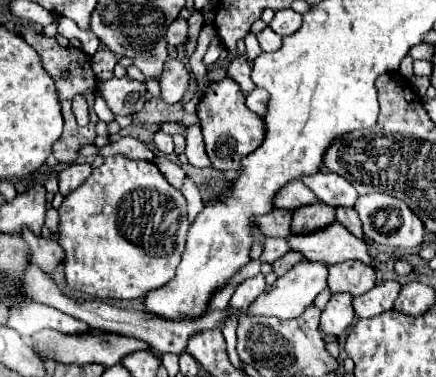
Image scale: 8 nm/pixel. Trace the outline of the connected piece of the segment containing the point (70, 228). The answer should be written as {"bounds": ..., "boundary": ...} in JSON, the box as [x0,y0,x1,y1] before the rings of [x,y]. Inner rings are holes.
{"bounds":[60,156,186,300],"boundary":[[[110,156],[100,168],[94,168],[88,180],[68,194],[60,206],[60,246],[64,248],[64,272],[70,288],[90,294],[94,298],[134,300],[162,288],[174,278],[180,256],[186,244],[186,200],[182,192],[174,190],[162,172],[152,162],[128,160],[124,156]]]}

